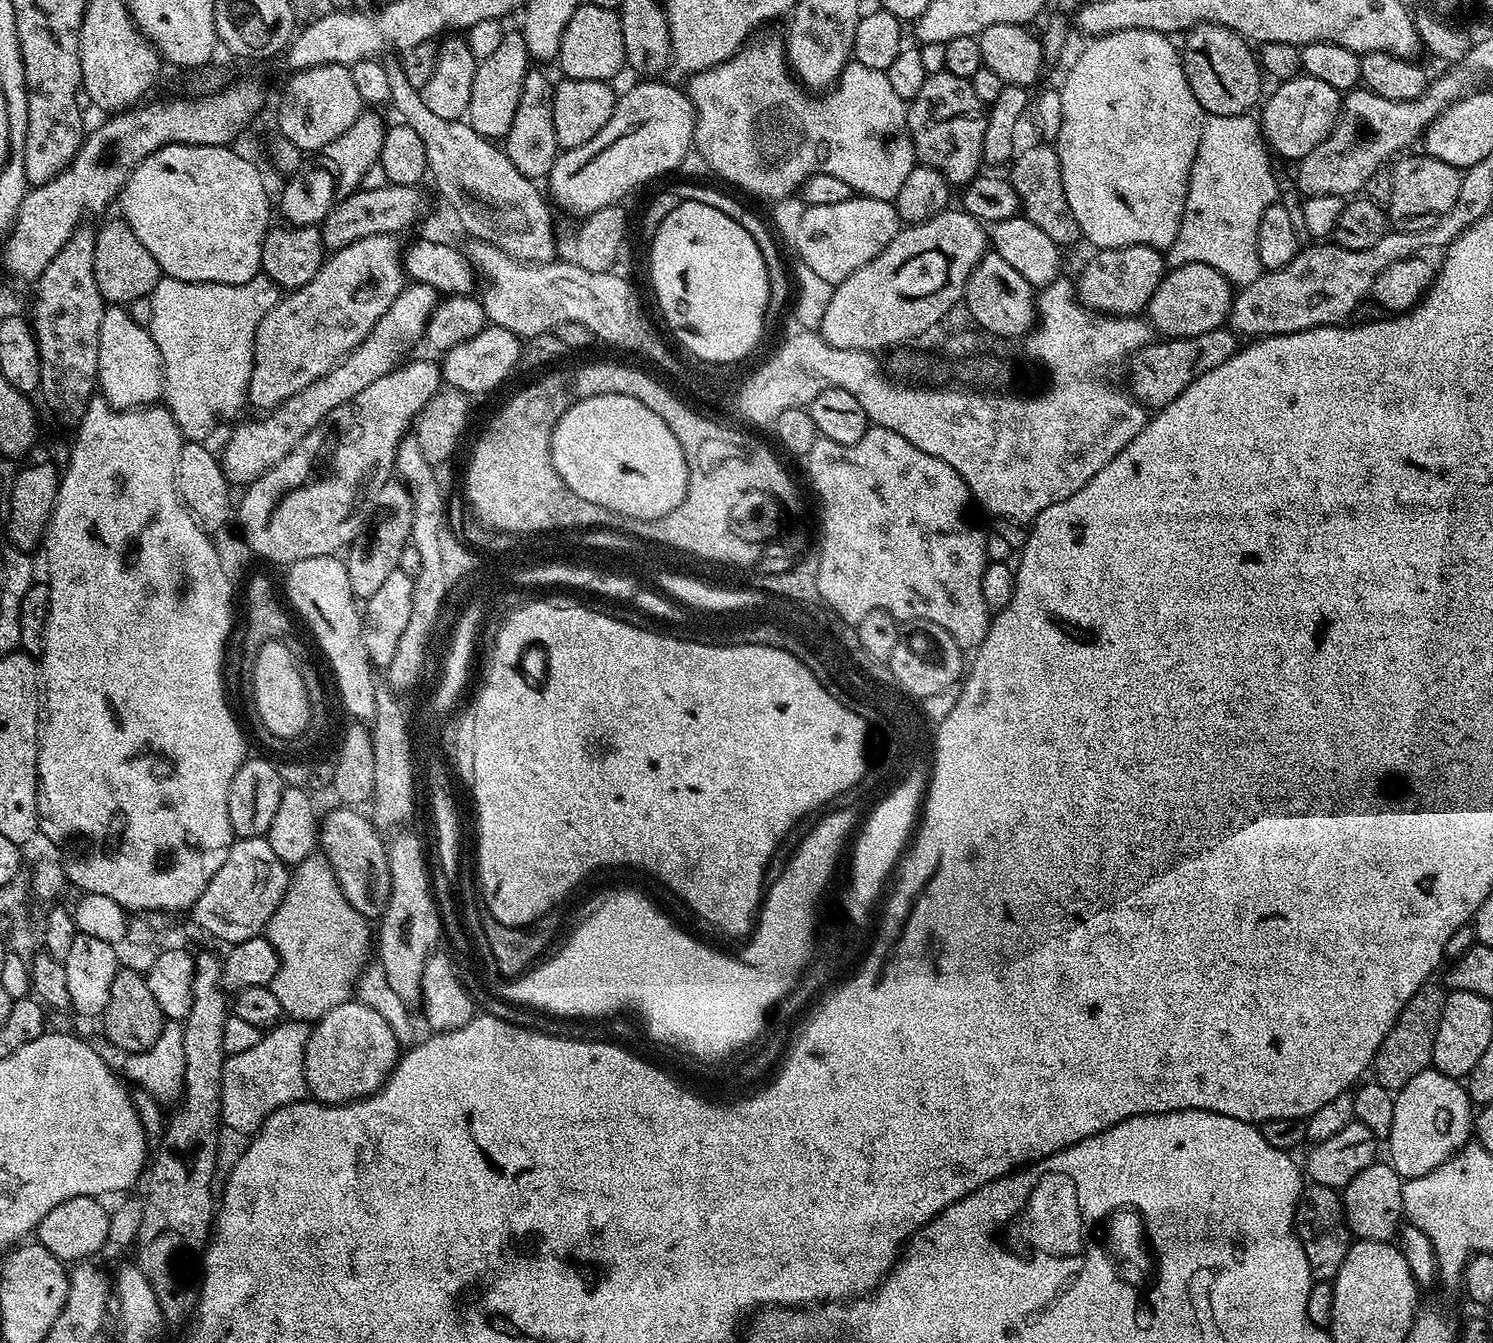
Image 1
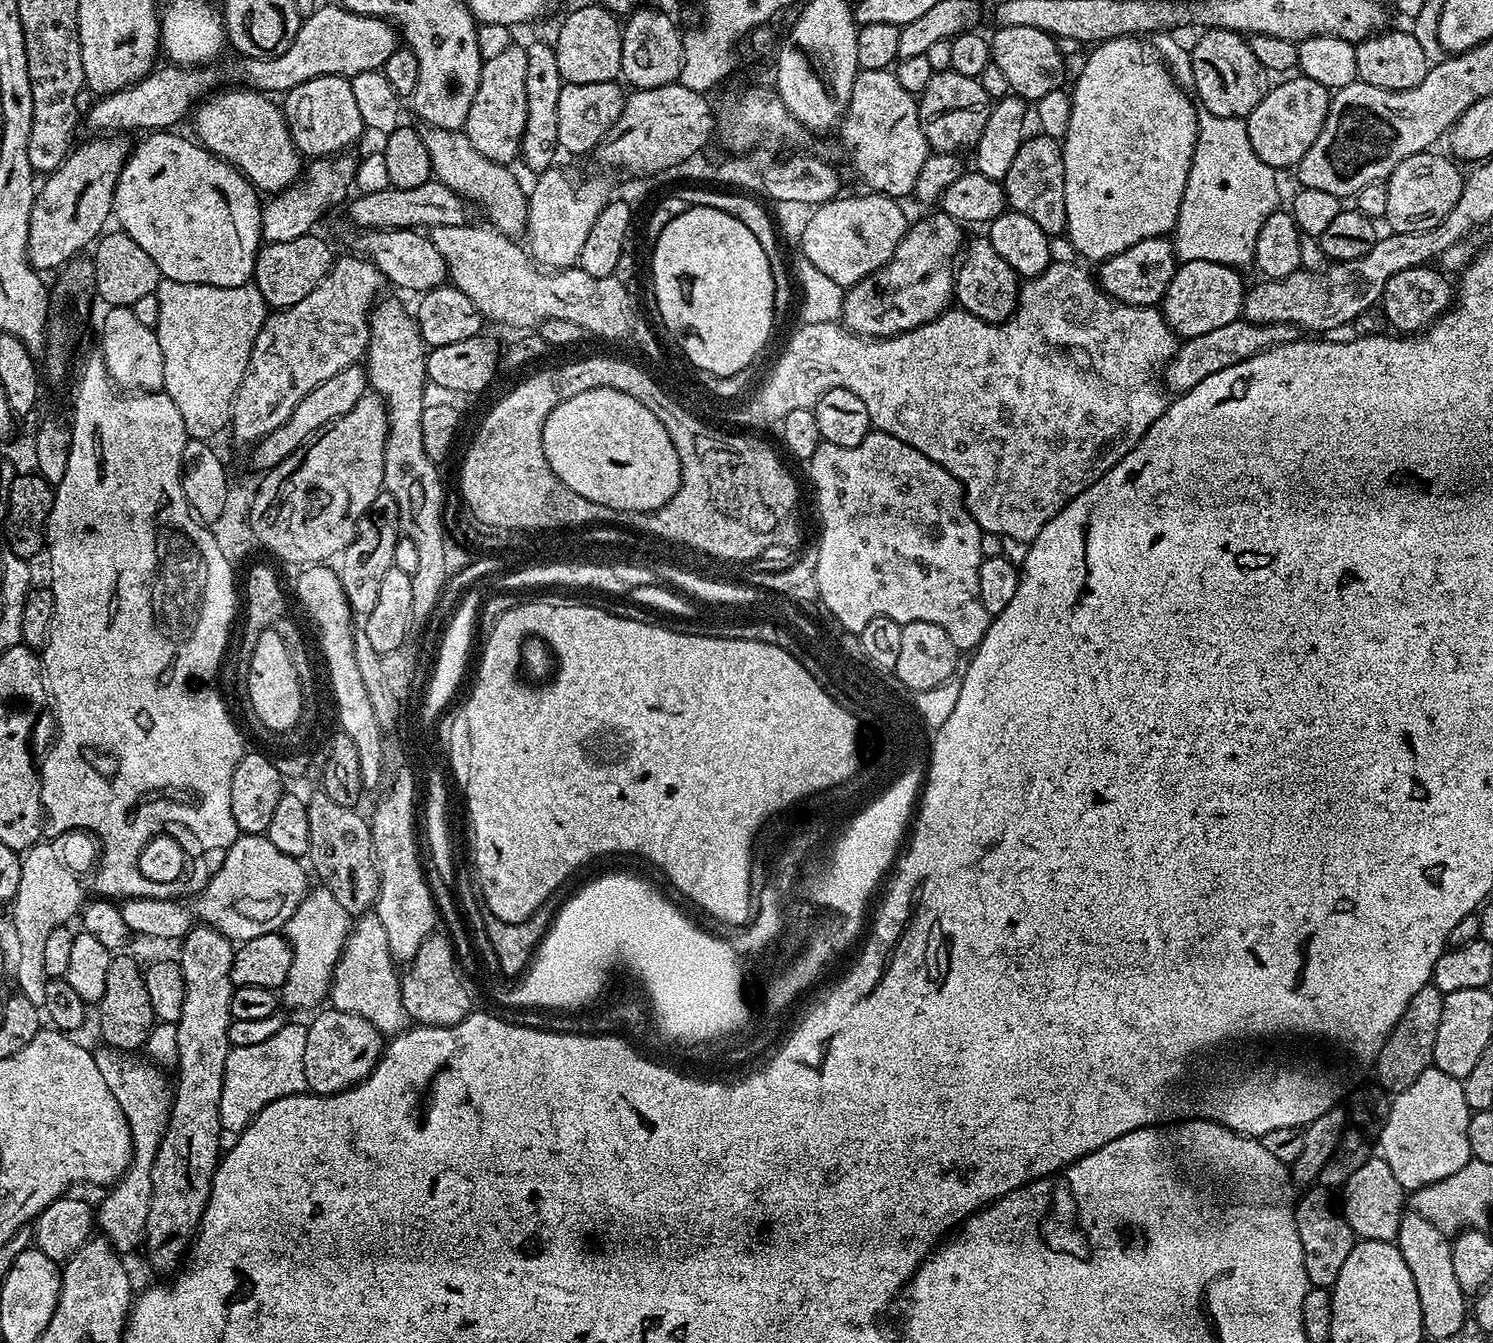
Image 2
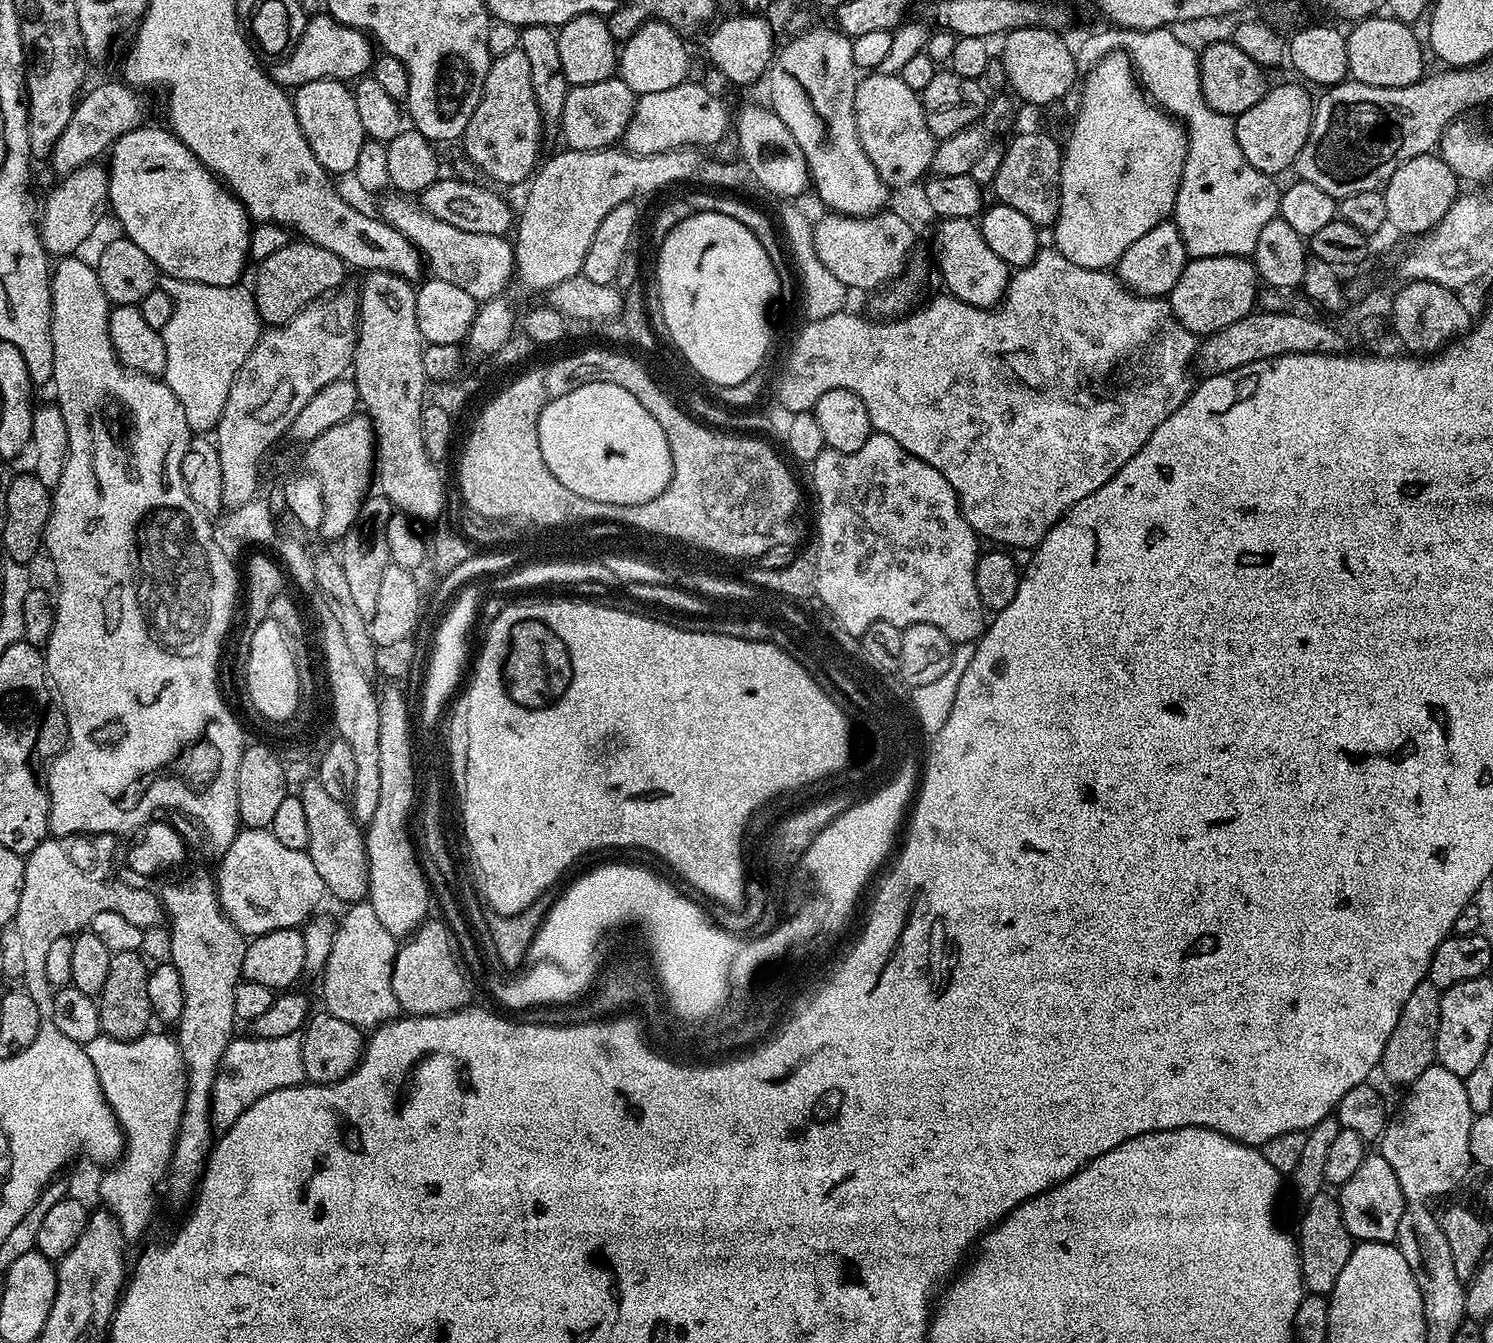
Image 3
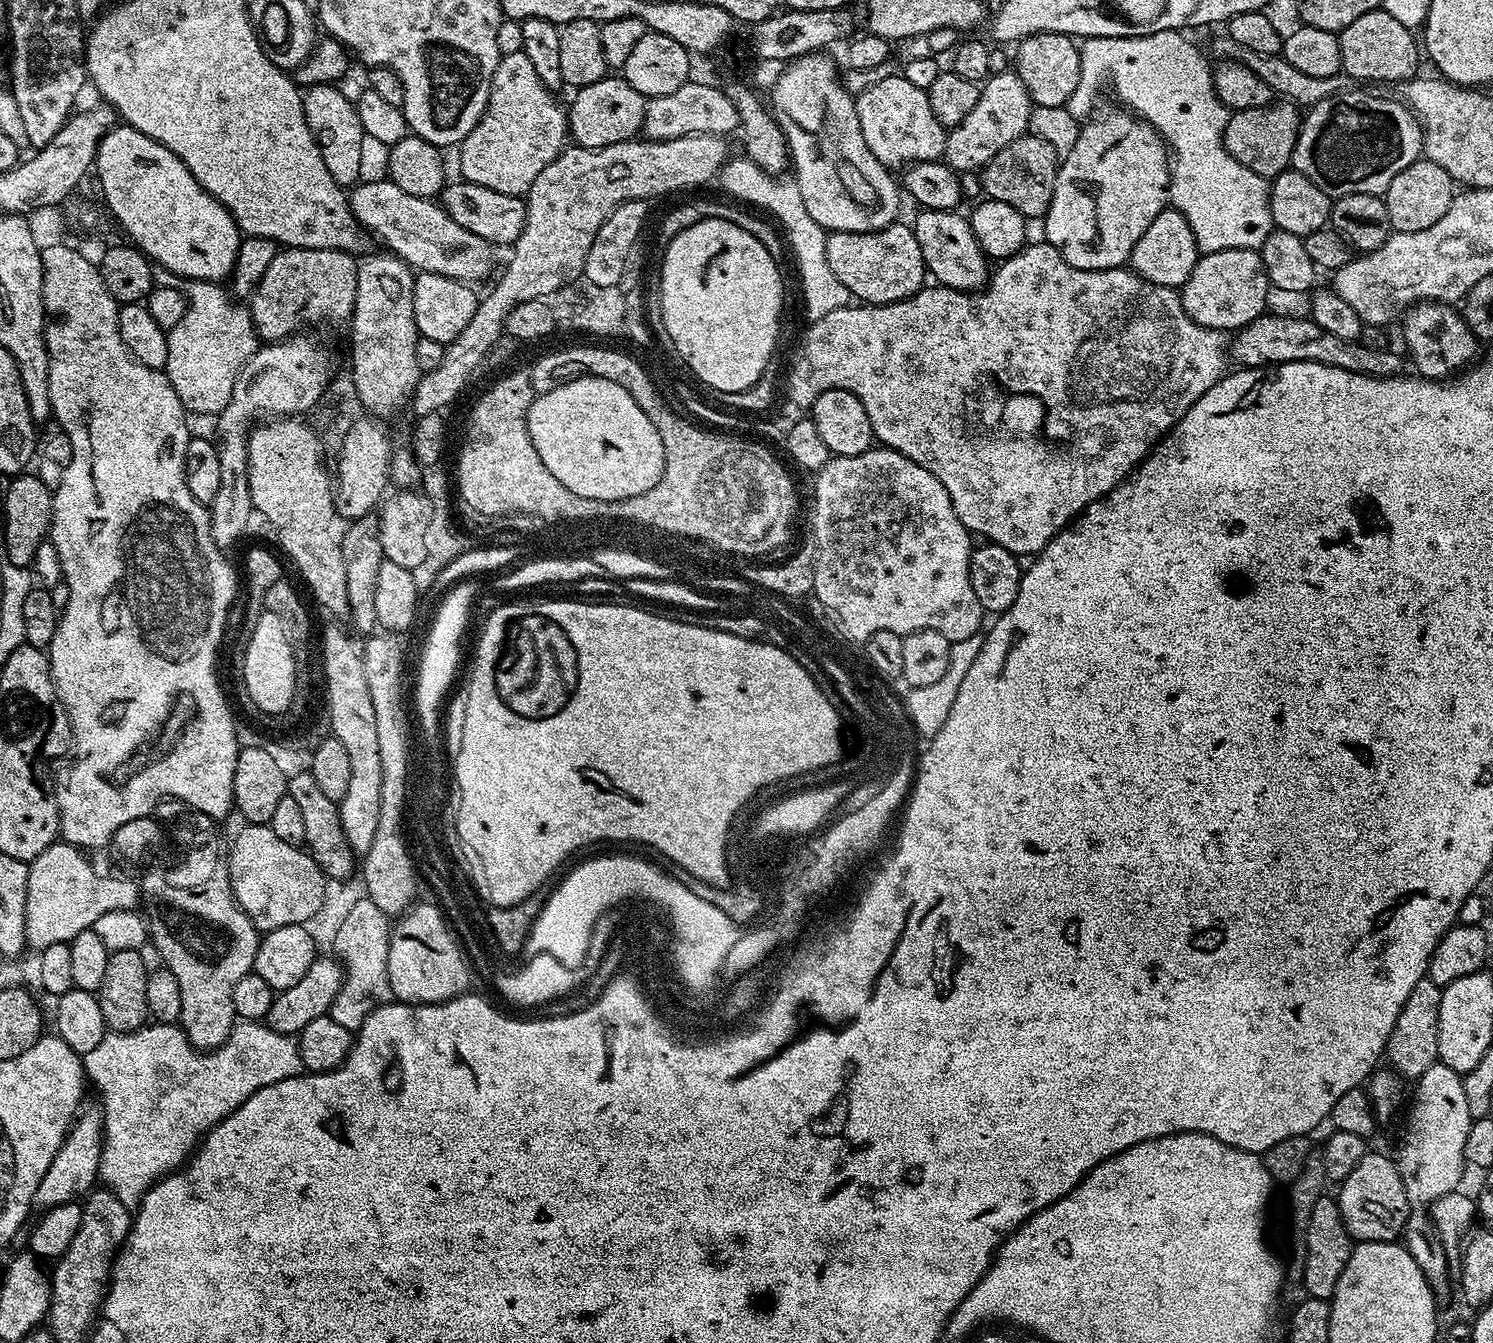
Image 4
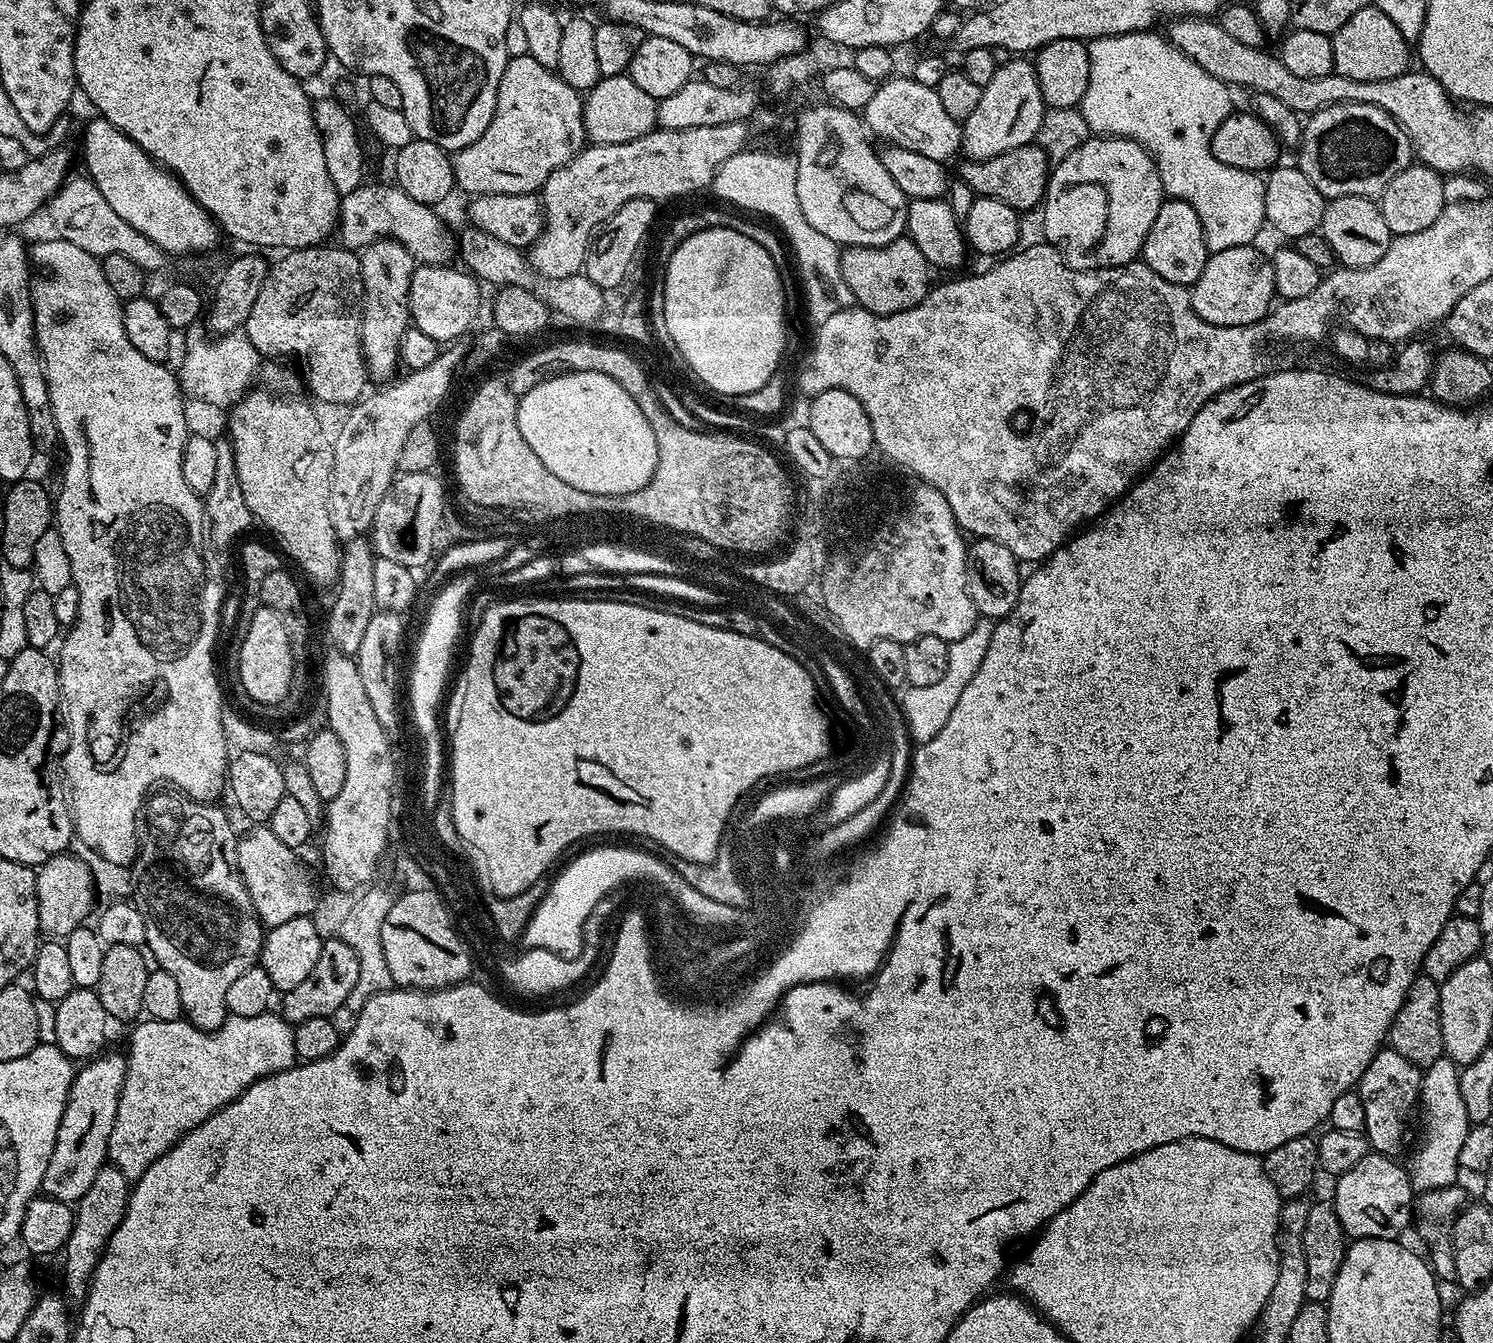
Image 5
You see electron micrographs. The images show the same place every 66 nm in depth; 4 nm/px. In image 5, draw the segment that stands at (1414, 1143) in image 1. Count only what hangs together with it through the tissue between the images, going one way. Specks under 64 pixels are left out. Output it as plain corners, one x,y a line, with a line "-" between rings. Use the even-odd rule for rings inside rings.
1440,1057
1423,1071
1418,1101
1418,1114
1422,1120
1422,1134
1418,1146
1408,1162
1413,1191
1440,1189
1457,1181
1460,1174
1458,1155
1471,1129
1462,1094
1459,1093
1459,1067
1448,1057

